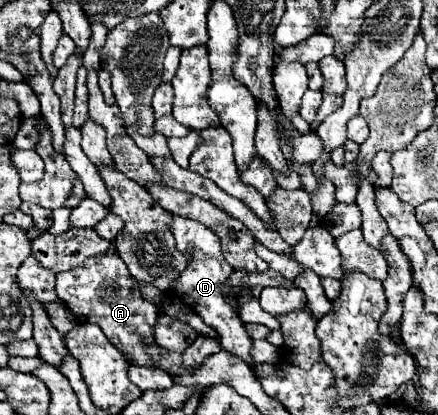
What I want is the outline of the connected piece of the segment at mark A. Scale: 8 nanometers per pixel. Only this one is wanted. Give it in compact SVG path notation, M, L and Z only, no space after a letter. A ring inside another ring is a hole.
M111 250L111 254L89 258L83 266L57 274L55 292L73 310L77 322L97 324L103 330L103 334L123 352L127 362L153 366L151 358L147 358L147 352L143 350L143 344L145 344L143 338L153 340L157 306L151 302L145 302L143 298L139 298L139 294L135 294L135 280L131 278L117 250Z

